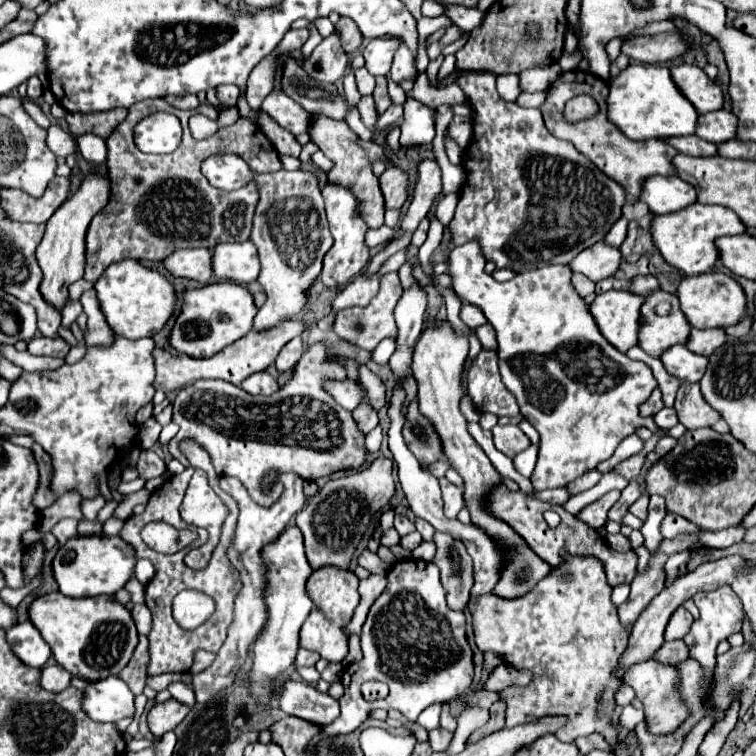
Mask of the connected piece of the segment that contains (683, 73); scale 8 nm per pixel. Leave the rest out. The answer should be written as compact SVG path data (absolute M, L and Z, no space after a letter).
M687 63L673 65L671 77L673 77L677 89L689 99L689 103L693 103L693 107L699 115L717 111L723 107L721 87L715 81L711 81L701 67L687 65Z

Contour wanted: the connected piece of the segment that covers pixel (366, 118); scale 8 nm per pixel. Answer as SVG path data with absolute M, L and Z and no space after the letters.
M361 97L361 101L357 103L357 109L359 109L359 115L361 115L361 121L365 123L365 127L375 127L377 123L377 113L375 113L375 105L373 105L373 97Z

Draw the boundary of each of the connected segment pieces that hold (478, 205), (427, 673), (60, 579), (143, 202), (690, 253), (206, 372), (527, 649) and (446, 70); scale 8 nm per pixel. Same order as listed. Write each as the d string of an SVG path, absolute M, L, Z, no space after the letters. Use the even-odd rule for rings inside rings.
M465 71L455 83L463 89L467 103L473 109L473 135L463 151L465 183L459 191L455 217L447 227L453 245L477 239L481 253L487 261L495 263L497 269L523 273L553 263L567 265L579 251L601 241L621 217L621 209L627 203L625 189L599 171L571 143L553 137L543 125L537 109L523 109L503 101L497 95L493 73Z
M403 559L403 561L397 561L389 569L387 587L371 605L367 621L363 625L361 649L363 649L363 659L345 667L345 671L341 673L341 683L345 687L345 693L339 699L339 705L341 705L339 719L325 725L323 727L325 731L309 743L309 749L313 749L321 737L355 731L357 727L361 727L361 723L367 721L369 711L379 709L379 707L381 709L397 709L405 717L415 721L417 715L431 703L445 703L445 701L453 701L457 695L461 697L473 679L473 653L471 653L471 647L465 637L465 615L447 607L445 589L441 585L439 571L437 571L435 563L427 563L421 559ZM369 679L385 681L389 685L389 697L385 697L381 701L367 701L361 695L359 687L363 681L369 681Z
M89 535L89 537L71 537L61 545L53 557L53 577L59 585L59 591L67 597L97 597L97 595L115 595L123 585L133 577L135 551L121 537L107 535Z
M163 99L139 101L129 107L127 119L107 137L107 171L111 177L111 201L93 217L87 231L87 267L85 281L97 281L109 263L121 259L137 261L161 261L169 253L185 247L215 247L225 241L247 241L251 233L251 219L259 201L257 185L245 185L235 193L213 189L201 173L201 161L215 153L235 153L243 157L263 157L263 165L249 163L253 173L271 173L281 169L279 153L273 155L271 141L263 131L247 117L239 117L237 123L221 127L213 137L195 141L189 135L187 119L193 113L203 113L209 119L217 119L219 111L209 103L201 103L193 111L181 111L165 103ZM155 113L173 113L183 127L183 141L171 155L147 155L133 143L133 119L145 119Z
M693 203L689 207L683 207L681 211L669 213L669 215L655 215L649 229L653 235L653 245L657 247L657 251L669 265L679 269L683 275L697 275L697 273L711 271L719 259L717 249L713 245L715 237L739 235L739 233L745 233L747 227L727 207Z
M289 321L289 323L281 323L281 327L273 327L273 331L253 331L251 329L249 335L245 335L241 341L231 343L229 347L225 347L223 351L219 351L217 355L213 355L209 359L193 359L189 355L171 355L163 349L155 349L153 351L155 367L157 367L155 385L173 385L173 390L176 390L189 383L195 383L197 379L223 379L233 385L239 385L249 375L253 375L257 371L265 371L275 361L275 357L283 349L283 345L287 341L291 341L293 337L301 335L309 325L311 323L307 323L307 321Z
M563 553L559 567L553 567L545 579L541 579L529 595L517 599L501 599L493 593L481 595L481 599L471 599L469 611L473 615L473 633L477 647L487 653L499 653L503 661L515 669L531 671L533 679L525 687L505 687L499 697L507 703L507 727L537 723L543 717L567 717L567 723L555 731L555 737L565 743L573 743L577 737L599 733L609 745L621 745L619 731L611 717L615 711L615 693L621 687L621 679L615 677L619 659L627 649L631 627L621 627L617 605L611 601L611 591L605 569L597 557L579 557Z
M450 54L445 56L437 75L437 86L439 86L443 79L447 78L452 72L455 71L455 62L456 59L454 55Z

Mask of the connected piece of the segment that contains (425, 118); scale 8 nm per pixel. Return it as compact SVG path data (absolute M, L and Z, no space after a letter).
M407 99L401 121L401 147L409 149L415 145L427 145L435 137L435 111L415 99Z

